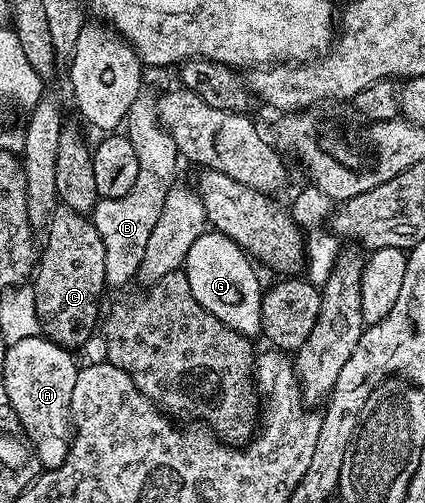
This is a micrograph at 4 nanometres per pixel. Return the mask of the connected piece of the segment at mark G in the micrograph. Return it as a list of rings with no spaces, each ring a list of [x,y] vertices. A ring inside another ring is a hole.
[[[211,228],[205,229],[204,234],[190,244],[190,252],[186,252],[182,267],[184,275],[190,280],[190,292],[194,292],[194,300],[198,300],[206,312],[218,316],[222,324],[234,328],[234,332],[249,336],[261,333],[264,295],[255,268],[253,259],[245,254],[237,242]]]

